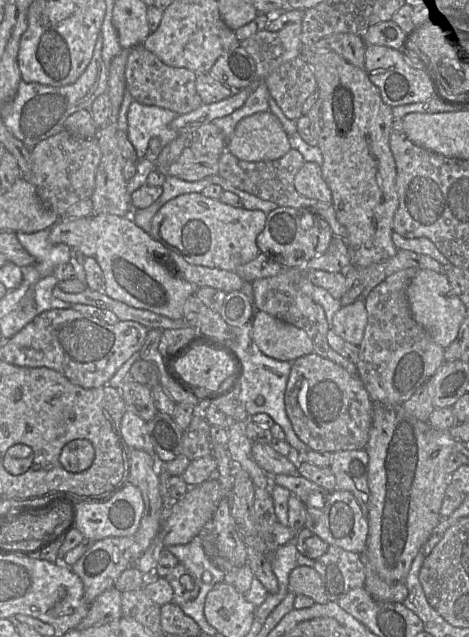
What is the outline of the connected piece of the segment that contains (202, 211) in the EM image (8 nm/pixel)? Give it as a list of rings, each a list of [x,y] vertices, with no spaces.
[[[187,193],[169,200],[157,211],[152,219],[151,237],[156,241],[165,240],[170,251],[179,254],[191,264],[235,271],[238,266],[259,255],[256,239],[264,229],[266,215],[260,210],[235,208],[201,193]]]

